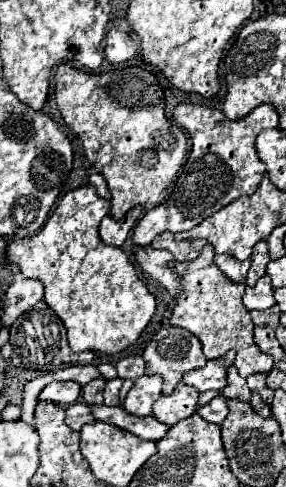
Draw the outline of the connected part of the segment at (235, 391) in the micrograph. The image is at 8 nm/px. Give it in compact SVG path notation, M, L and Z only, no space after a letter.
M230 366L228 370L228 386L222 390L226 398L238 398L242 402L250 402L250 388L246 384L246 378L242 378L236 370L236 366Z

